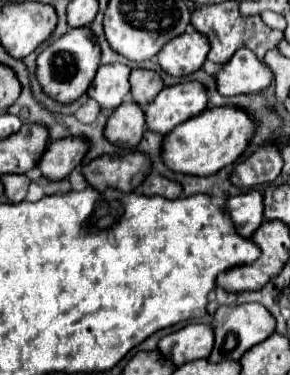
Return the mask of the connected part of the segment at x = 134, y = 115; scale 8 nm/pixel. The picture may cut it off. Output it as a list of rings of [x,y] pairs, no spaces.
[[[127,102],[109,114],[103,136],[119,148],[135,148],[145,132],[145,114],[137,104]]]

